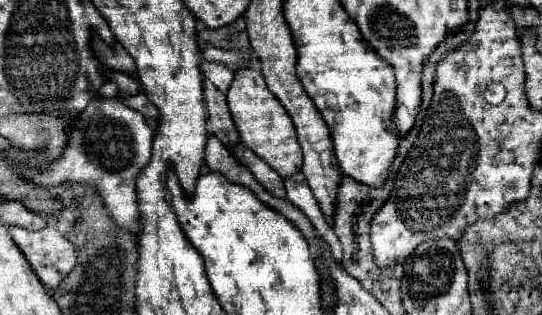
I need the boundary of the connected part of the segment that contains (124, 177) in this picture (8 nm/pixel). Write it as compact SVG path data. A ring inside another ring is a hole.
M103 98L89 102L85 112L75 120L63 156L53 162L47 172L39 172L37 168L23 168L23 174L41 186L95 186L115 222L127 228L131 234L137 234L141 230L141 224L135 194L135 176L139 176L141 168L151 156L151 142L153 130L137 110L125 106L117 98Z

